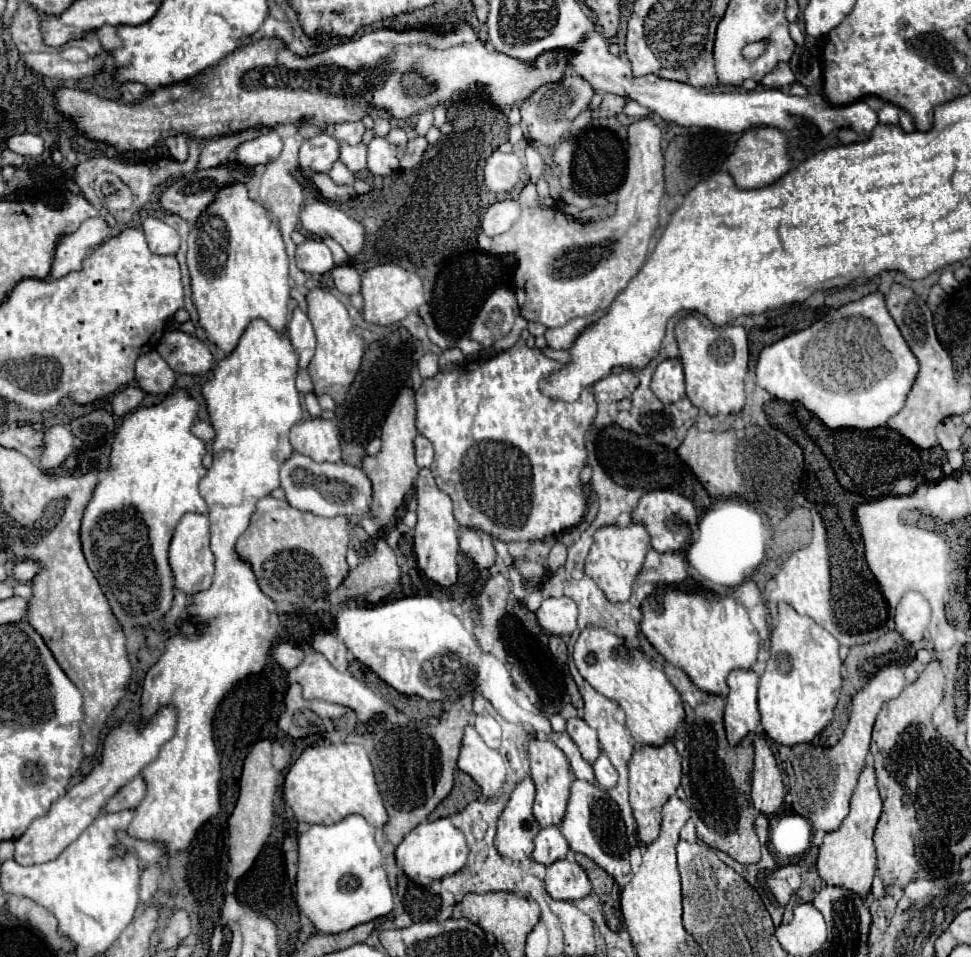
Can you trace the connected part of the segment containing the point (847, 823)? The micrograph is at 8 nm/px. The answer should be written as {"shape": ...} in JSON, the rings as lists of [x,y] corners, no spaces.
{"shape":[[[864,766],[850,800],[850,814],[844,818],[838,830],[828,832],[824,836],[824,842],[820,846],[816,866],[820,878],[826,884],[848,888],[860,896],[866,896],[870,892],[872,878],[876,874],[876,852],[874,852],[872,834],[878,824],[880,812],[882,812],[882,800],[876,788],[876,772],[872,766]]]}

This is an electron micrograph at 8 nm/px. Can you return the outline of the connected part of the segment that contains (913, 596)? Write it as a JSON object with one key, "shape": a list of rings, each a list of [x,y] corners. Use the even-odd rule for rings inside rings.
{"shape":[[[906,592],[896,606],[896,632],[912,642],[918,644],[924,638],[924,630],[930,624],[930,604],[918,592]]]}

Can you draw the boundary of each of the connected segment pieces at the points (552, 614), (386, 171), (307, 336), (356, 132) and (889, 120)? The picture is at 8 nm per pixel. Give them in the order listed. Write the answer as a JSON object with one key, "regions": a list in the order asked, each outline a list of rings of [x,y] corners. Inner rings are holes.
{"regions":[[[[566,596],[546,598],[536,610],[538,624],[552,636],[570,636],[576,630],[576,616],[576,604]]],[[[374,138],[368,144],[368,170],[372,174],[390,176],[400,168],[398,148],[396,144],[388,142],[386,138]]],[[[294,316],[292,324],[290,324],[290,340],[294,344],[294,348],[298,350],[300,356],[300,368],[308,368],[314,350],[316,350],[316,336],[312,330],[312,324],[308,320],[308,316]]],[[[358,120],[358,122],[340,122],[334,128],[334,138],[338,142],[346,142],[346,144],[358,144],[362,140],[366,132],[366,126]]],[[[886,102],[882,110],[878,110],[878,118],[882,124],[896,124],[898,122],[898,106]]]]}

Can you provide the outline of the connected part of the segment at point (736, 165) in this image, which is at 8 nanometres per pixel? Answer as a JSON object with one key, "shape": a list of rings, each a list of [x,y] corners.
{"shape":[[[758,126],[750,128],[742,134],[742,138],[736,144],[736,150],[726,160],[728,172],[734,176],[734,182],[742,190],[750,188],[764,188],[766,184],[772,184],[774,180],[782,178],[790,168],[792,160],[788,156],[788,138],[770,126]]]}

